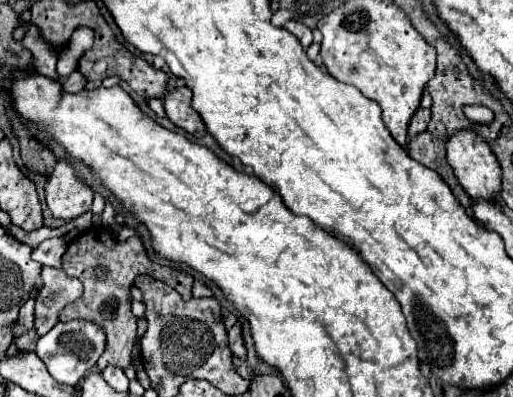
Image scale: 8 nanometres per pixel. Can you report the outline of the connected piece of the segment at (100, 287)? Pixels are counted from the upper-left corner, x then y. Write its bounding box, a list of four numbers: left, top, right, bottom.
[59,227,193,371]

